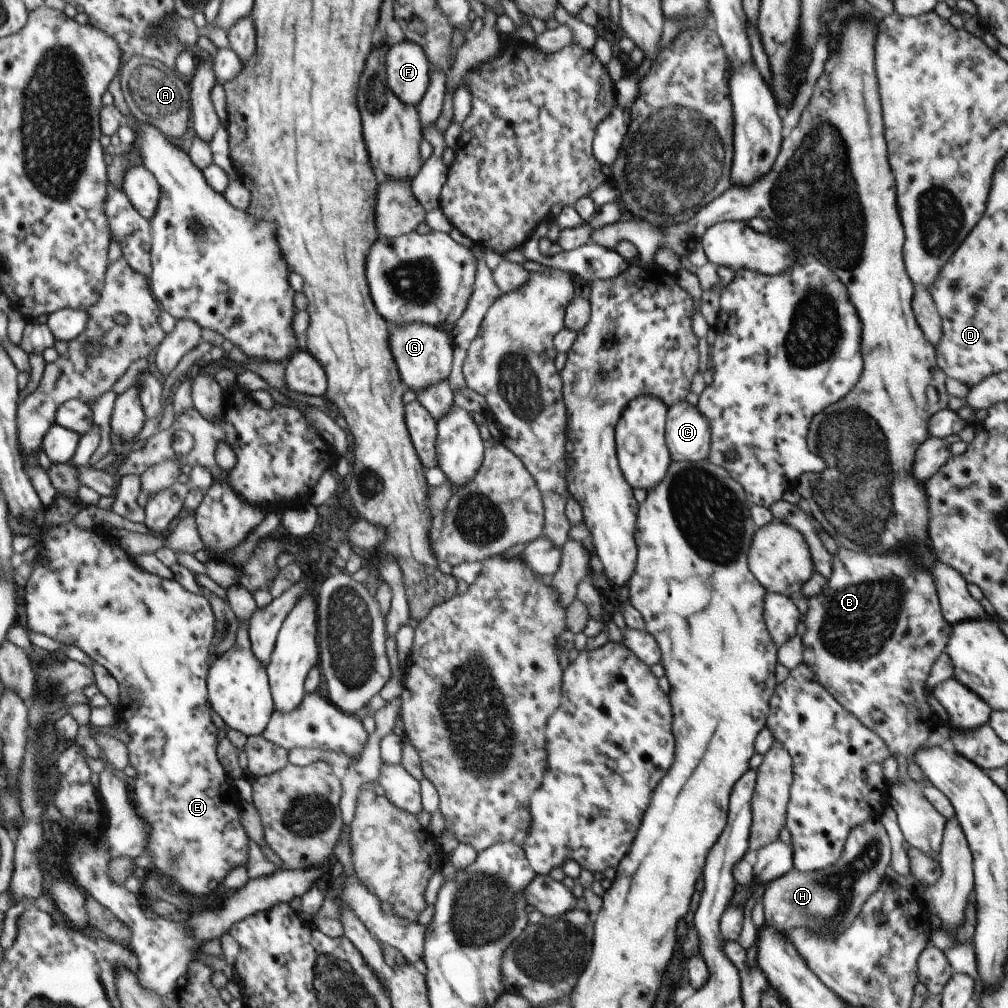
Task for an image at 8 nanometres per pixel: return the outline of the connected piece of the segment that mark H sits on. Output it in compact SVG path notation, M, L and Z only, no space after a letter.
M876 816L868 818L864 824L856 825L844 833L840 858L832 866L808 873L792 868L784 876L767 884L762 902L765 914L764 925L768 928L774 928L778 932L794 930L794 928L806 928L808 932L824 936L824 938L840 936L860 914L862 906L866 904L866 899L870 898L870 895L880 888L880 884L886 877L886 868L890 866L890 863L891 842L887 829L882 826L881 821Z

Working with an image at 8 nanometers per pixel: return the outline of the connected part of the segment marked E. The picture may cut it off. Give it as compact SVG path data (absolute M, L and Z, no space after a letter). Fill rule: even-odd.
M43 507L40 510L40 514L36 516L36 520L32 520L32 522L28 522L26 518L14 518L8 512L8 526L10 526L13 536L28 536L36 531L40 535L39 543L43 545L38 551L38 560L36 560L36 564L32 568L30 577L24 588L21 589L23 604L27 606L26 614L22 617L24 625L31 632L48 635L50 638L68 646L76 646L80 652L104 666L114 677L114 680L117 680L120 705L116 707L116 717L126 722L125 730L130 735L130 742L126 744L130 760L129 765L136 770L135 779L128 781L131 788L131 800L136 806L138 816L144 818L146 824L152 828L152 832L148 836L145 852L152 858L152 864L154 864L150 869L163 882L172 880L173 884L180 886L190 896L208 896L210 892L214 892L221 887L226 876L234 868L247 864L249 859L248 844L250 844L249 836L246 836L246 831L242 826L242 822L240 822L240 810L236 806L236 801L241 799L236 792L231 776L223 769L223 766L218 762L218 758L216 758L218 728L212 722L212 710L210 710L210 702L208 702L206 682L208 669L210 664L212 664L212 660L214 660L214 654L210 650L210 644L212 644L212 638L214 638L214 614L210 610L210 604L208 604L208 600L204 596L188 592L178 582L160 578L156 574L150 574L142 566L138 566L136 562L132 562L132 554L128 554L128 550L122 550L114 542L106 542L106 540L112 540L108 534L102 540L102 536L98 536L98 532L78 528L72 521L53 525L49 529L45 529L44 519L47 509Z

